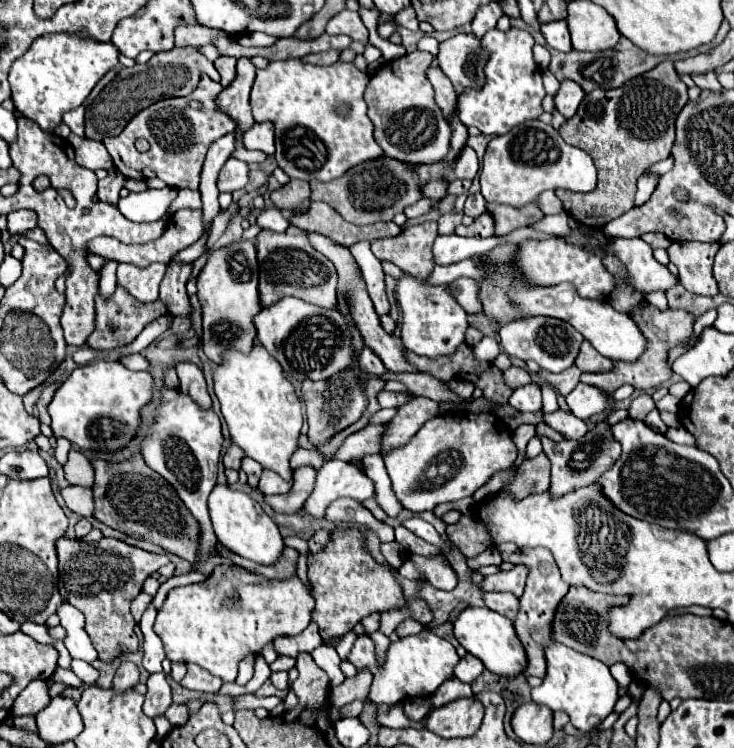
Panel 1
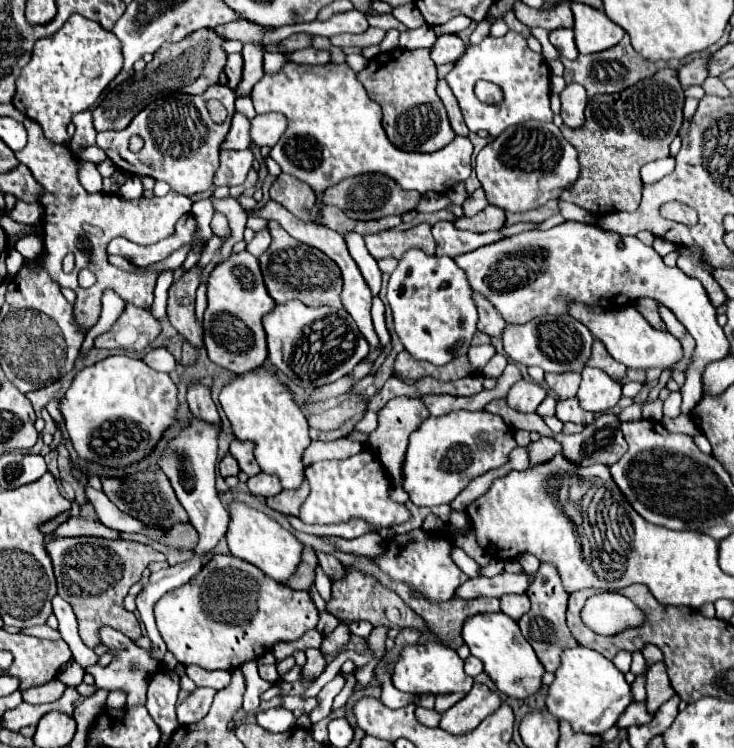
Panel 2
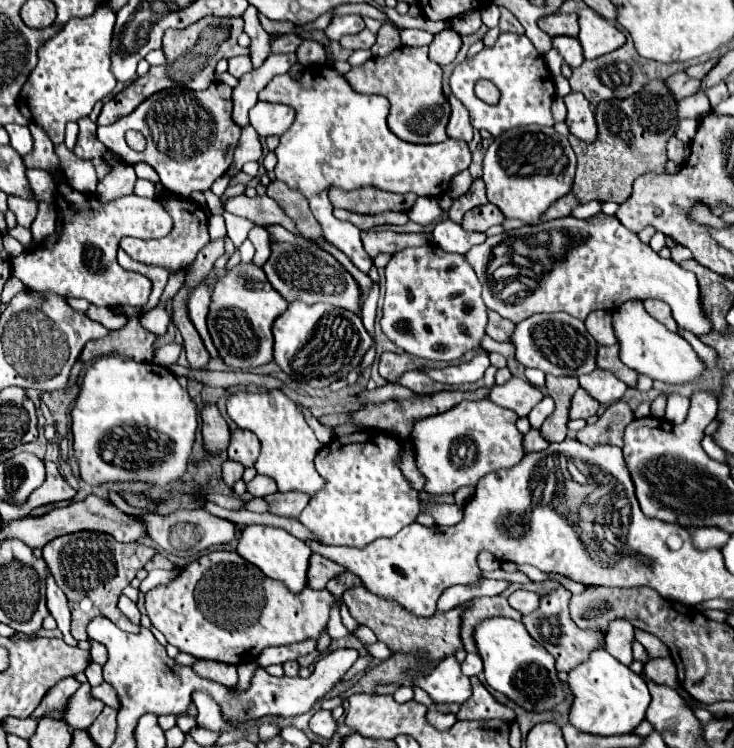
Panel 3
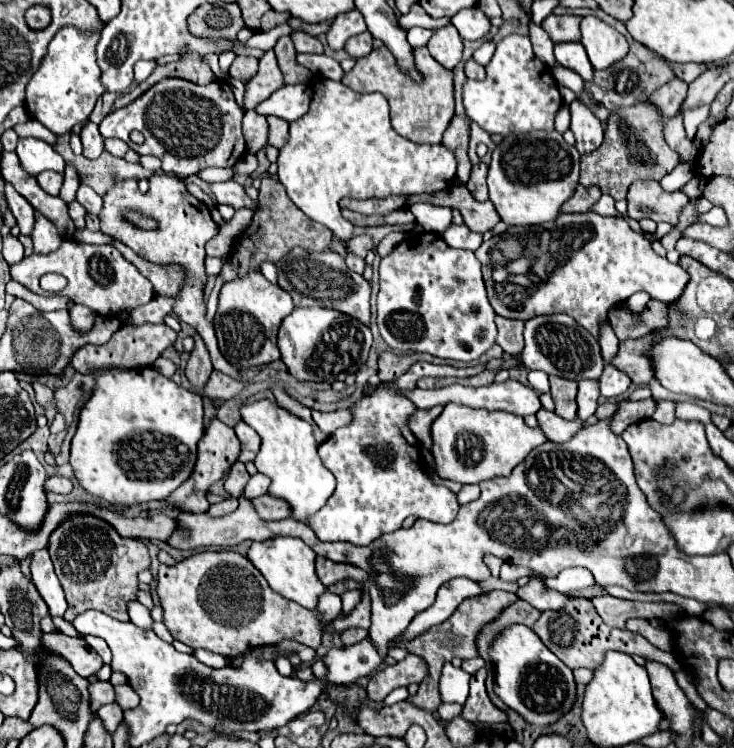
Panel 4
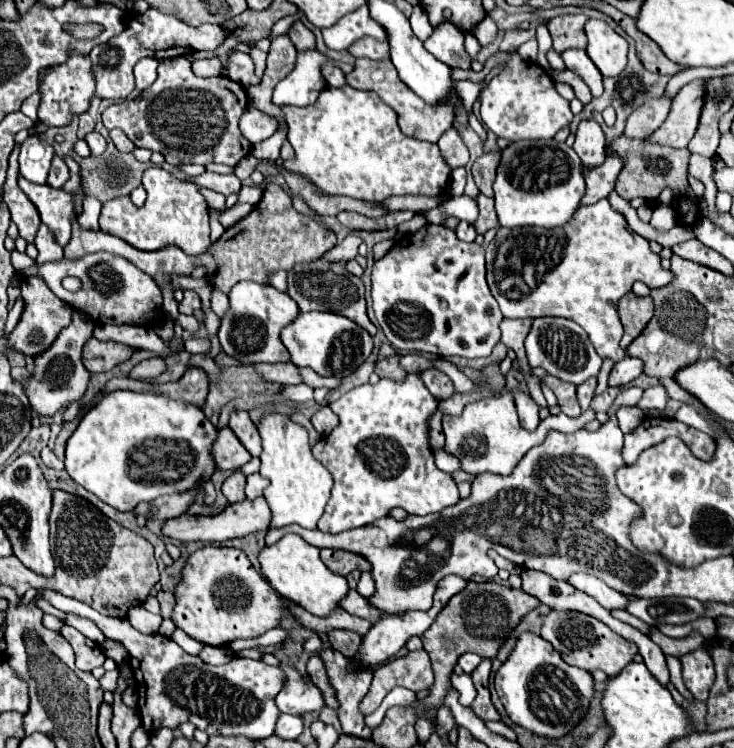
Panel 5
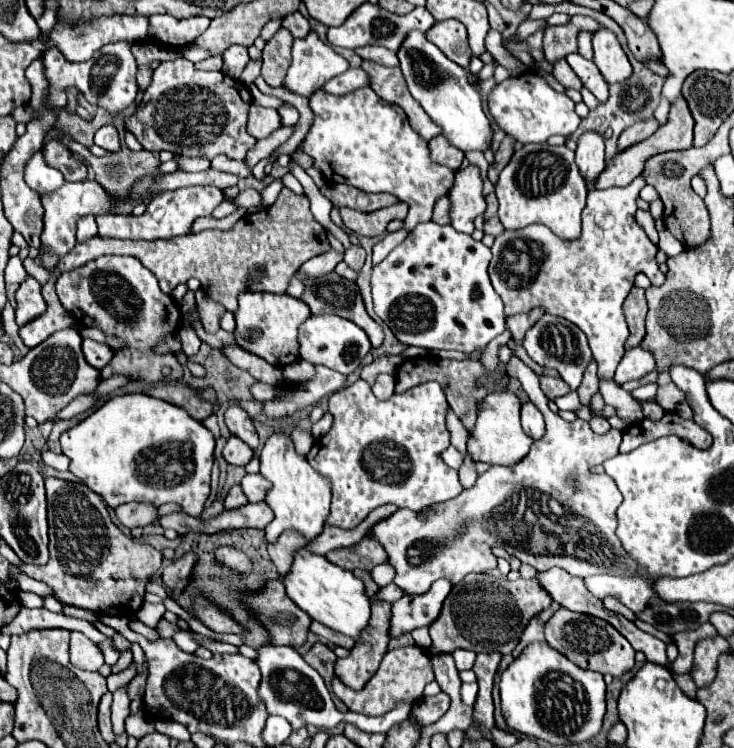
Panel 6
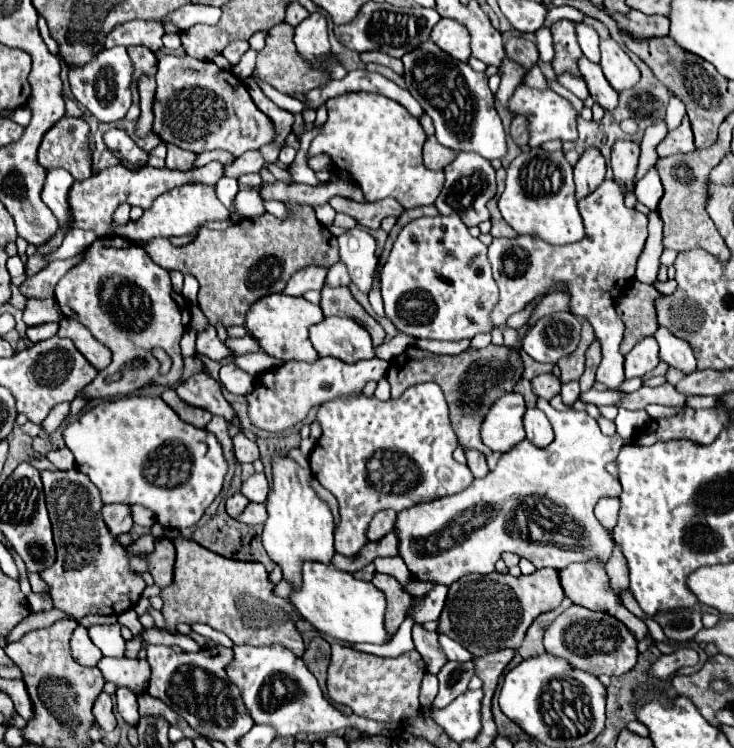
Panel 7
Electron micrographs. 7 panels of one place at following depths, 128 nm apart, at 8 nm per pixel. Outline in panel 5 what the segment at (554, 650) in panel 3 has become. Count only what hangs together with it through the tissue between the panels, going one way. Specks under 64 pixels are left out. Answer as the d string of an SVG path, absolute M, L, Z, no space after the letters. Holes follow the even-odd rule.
M550 612L542 624L540 636L548 640L568 664L584 668L588 672L602 670L608 676L620 674L622 668L630 664L638 652L632 642L624 640L622 636L616 636L616 632L612 632L606 624L578 612Z

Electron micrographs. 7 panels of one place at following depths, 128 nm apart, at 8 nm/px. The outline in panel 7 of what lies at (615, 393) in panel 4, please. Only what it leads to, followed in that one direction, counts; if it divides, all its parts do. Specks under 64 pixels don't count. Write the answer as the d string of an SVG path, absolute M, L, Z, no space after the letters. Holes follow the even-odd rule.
M652 336L642 338L628 354L624 362L626 378L636 378L636 376L646 376L650 370L658 366L658 344Z

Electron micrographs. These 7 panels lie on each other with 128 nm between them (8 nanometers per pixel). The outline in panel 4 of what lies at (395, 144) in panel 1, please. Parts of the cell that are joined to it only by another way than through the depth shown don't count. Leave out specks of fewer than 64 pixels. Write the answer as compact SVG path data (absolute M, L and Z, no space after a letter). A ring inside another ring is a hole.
M380 46L372 50L368 56L358 58L356 66L344 74L342 82L352 88L354 92L380 92L390 104L390 118L392 118L392 128L416 142L416 144L438 144L442 142L442 134L448 128L450 120L454 118L454 72L446 70L440 66L430 54L428 48L422 46L414 49L414 59L420 72L428 76L424 84L412 84L400 68L396 68L394 56L388 52L388 48Z

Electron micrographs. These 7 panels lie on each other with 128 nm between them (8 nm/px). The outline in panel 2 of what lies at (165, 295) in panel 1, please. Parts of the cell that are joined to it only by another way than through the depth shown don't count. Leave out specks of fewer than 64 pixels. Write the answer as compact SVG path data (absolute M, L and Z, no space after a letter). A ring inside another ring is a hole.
M194 266L190 272L182 274L168 290L168 320L170 324L194 346L202 348L202 326L194 314L196 288L202 280L202 270Z

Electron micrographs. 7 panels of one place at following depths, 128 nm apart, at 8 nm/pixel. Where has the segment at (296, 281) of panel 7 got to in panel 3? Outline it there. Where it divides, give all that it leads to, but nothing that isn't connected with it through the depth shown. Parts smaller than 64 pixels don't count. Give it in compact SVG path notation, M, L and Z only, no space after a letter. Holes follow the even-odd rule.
M362 232L362 244L370 258L374 258L378 252L394 254L400 248L406 246L420 246L430 244L430 234L396 234L396 232Z

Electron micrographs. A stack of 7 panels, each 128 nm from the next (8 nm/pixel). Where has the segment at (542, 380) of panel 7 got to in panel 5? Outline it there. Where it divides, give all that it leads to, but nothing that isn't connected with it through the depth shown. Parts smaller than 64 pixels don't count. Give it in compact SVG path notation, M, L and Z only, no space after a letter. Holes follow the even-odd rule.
M546 376L544 384L556 394L558 404L560 404L564 414L572 418L578 418L581 415L582 410L578 400L576 400L576 386L568 384L568 382L562 382L556 376Z

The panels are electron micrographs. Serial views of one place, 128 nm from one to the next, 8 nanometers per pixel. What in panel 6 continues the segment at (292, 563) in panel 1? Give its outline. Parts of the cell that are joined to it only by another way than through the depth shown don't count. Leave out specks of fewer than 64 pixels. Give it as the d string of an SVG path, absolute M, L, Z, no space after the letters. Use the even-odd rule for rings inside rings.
M364 538L362 542L350 546L350 548L340 548L340 550L332 550L326 554L326 558L344 568L344 570L354 570L354 568L362 568L362 570L372 570L376 564L386 562L386 550L378 540L370 540Z

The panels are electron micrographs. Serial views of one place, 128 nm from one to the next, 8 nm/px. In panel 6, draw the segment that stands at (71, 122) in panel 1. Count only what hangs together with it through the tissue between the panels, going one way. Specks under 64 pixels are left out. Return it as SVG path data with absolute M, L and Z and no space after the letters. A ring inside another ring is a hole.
M108 124L108 126L102 126L102 128L96 132L96 136L94 136L94 144L102 146L102 148L106 148L106 150L118 152L122 140L120 140L120 136L118 136L118 130L116 130L114 126Z

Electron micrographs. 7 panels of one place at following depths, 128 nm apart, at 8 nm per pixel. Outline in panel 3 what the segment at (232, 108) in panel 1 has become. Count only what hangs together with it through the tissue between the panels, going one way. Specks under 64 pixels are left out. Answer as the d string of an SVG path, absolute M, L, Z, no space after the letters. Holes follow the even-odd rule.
M248 6L246 12L242 14L244 18L244 32L252 38L250 42L250 56L252 56L252 64L254 68L258 68L266 56L270 54L270 42L268 42L268 32L260 26L260 20L258 20L258 10L254 6Z

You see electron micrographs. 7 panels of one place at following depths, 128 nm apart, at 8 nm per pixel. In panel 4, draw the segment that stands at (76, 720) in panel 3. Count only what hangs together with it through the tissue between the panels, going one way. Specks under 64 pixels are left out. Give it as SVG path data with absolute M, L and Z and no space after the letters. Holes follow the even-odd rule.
M96 680L90 684L90 698L92 698L92 712L96 714L96 710L102 704L108 704L114 700L114 686L110 682Z

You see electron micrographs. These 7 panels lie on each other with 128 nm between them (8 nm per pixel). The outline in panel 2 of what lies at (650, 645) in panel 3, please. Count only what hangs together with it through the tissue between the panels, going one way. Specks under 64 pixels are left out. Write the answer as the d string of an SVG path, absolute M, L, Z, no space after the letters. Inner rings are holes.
M646 644L644 650L642 650L642 654L644 654L644 658L646 658L646 670L648 670L648 666L650 666L652 662L660 662L660 660L664 658L662 650L660 650L658 646L654 646L654 644ZM646 672L636 676L634 684L632 684L632 694L638 698L638 700L644 700L646 698Z

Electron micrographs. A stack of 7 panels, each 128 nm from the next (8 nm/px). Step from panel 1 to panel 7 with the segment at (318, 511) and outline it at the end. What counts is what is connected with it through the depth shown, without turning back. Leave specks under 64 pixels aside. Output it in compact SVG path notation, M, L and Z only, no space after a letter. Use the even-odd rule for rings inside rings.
M434 382L410 386L400 398L386 402L374 396L366 398L362 394L350 398L336 398L318 408L316 422L322 428L322 436L318 438L308 460L314 478L326 490L330 490L340 504L340 524L334 532L334 546L336 552L340 552L342 556L354 556L356 552L360 552L360 548L364 548L370 542L366 532L376 512L388 508L402 512L416 504L456 494L468 488L474 480L470 468L458 464L452 458L452 452L456 450L458 442L456 434L450 428L444 394L440 386Z

